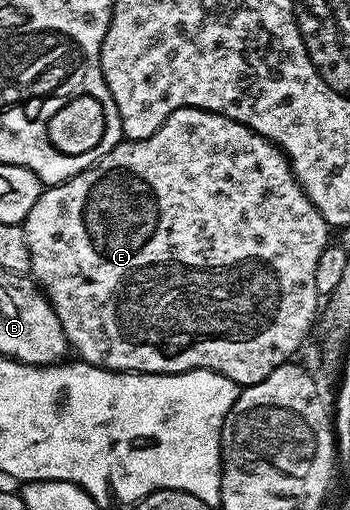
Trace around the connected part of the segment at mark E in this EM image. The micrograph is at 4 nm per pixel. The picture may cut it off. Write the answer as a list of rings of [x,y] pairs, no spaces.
[[[178,109],[172,115],[168,115],[168,119],[164,119],[164,123],[148,139],[140,139],[139,141],[123,139],[119,141],[112,151],[108,151],[108,155],[101,157],[92,167],[80,171],[64,183],[43,188],[40,199],[36,199],[36,207],[32,207],[32,211],[28,211],[24,228],[28,239],[28,251],[30,252],[30,273],[33,280],[45,293],[46,298],[50,300],[50,306],[56,311],[56,315],[64,327],[64,335],[69,348],[73,352],[75,349],[78,352],[75,354],[81,360],[101,369],[112,369],[115,373],[187,373],[193,369],[207,369],[232,379],[239,387],[255,385],[263,381],[268,375],[272,375],[272,371],[276,371],[276,367],[287,364],[293,358],[290,356],[305,343],[306,332],[309,331],[310,324],[313,323],[314,316],[318,313],[320,296],[316,289],[316,263],[319,262],[321,252],[328,244],[326,220],[320,215],[317,207],[310,202],[301,183],[295,179],[294,172],[290,169],[290,163],[286,160],[286,154],[277,145],[273,145],[268,138],[261,137],[259,133],[253,133],[246,125],[228,119],[223,113],[210,113],[206,109]]]

